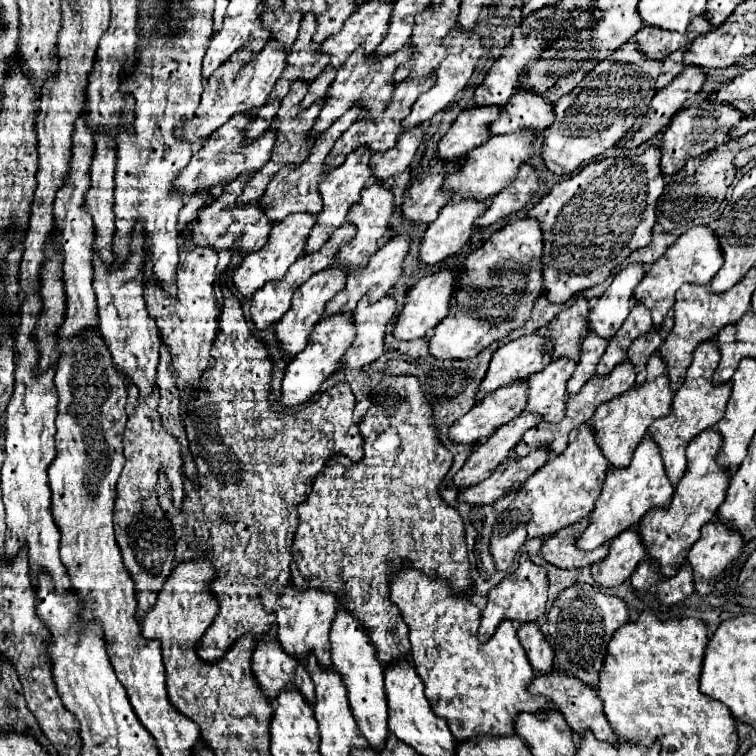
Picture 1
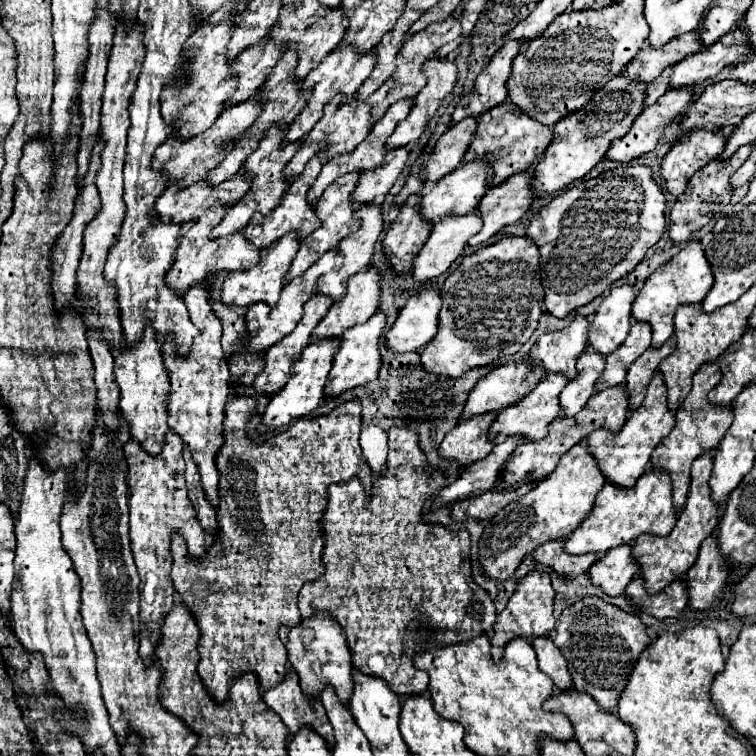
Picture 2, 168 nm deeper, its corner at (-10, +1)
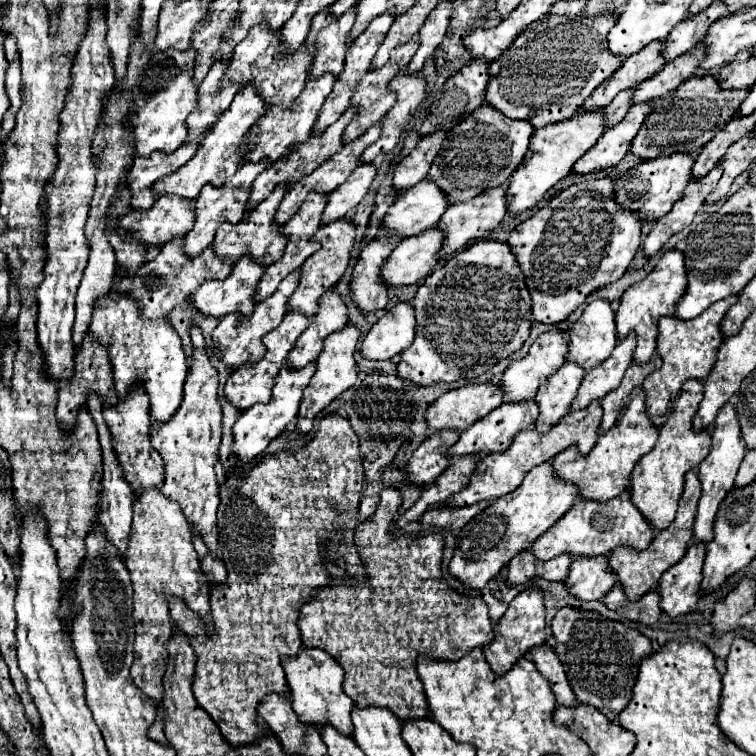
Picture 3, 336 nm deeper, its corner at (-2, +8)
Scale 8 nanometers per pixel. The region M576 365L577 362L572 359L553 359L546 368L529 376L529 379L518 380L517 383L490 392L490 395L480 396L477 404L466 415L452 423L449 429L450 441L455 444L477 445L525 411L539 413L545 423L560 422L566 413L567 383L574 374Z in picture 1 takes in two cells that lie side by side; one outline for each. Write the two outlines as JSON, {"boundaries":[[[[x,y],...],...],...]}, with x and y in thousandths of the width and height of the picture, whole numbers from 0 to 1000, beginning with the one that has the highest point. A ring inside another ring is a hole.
{"boundaries":[[[[731,475],[716,492],[700,497],[694,544],[713,546],[721,560],[741,558],[749,546],[750,507],[762,483],[757,475]]],[[[697,501],[685,503],[684,507],[676,507],[669,512],[659,513],[648,522],[639,522],[632,526],[631,534],[611,550],[607,556],[598,560],[594,567],[594,581],[602,587],[631,589],[635,583],[642,583],[646,577],[653,574],[656,567],[675,558],[683,550],[694,545],[697,536],[697,519],[700,512]]]]}

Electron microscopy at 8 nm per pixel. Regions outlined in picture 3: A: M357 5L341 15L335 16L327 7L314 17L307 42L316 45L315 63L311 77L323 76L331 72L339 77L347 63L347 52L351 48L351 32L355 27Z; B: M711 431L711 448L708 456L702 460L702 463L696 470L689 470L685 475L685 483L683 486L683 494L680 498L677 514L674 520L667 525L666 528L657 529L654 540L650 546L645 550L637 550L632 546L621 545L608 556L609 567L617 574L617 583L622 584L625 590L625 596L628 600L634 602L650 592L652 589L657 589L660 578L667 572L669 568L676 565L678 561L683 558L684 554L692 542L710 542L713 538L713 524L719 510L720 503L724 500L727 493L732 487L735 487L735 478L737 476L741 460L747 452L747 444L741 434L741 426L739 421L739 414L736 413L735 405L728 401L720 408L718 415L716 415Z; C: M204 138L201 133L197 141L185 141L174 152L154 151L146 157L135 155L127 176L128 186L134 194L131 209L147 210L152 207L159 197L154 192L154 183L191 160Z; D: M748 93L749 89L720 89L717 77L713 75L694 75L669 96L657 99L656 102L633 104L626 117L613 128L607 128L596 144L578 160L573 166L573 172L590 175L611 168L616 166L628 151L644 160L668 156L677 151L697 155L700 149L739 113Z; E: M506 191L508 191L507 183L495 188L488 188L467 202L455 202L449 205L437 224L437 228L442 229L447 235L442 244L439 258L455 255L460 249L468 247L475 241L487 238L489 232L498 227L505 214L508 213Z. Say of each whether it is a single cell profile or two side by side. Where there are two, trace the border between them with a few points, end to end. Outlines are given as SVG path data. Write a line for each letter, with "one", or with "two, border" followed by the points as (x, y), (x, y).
A: one
B: two, border (696, 470), (701, 493), (696, 504), (692, 541)
C: one
D: two, border (654, 102), (652, 104), (653, 110), (643, 120), (631, 140), (630, 150)
E: one

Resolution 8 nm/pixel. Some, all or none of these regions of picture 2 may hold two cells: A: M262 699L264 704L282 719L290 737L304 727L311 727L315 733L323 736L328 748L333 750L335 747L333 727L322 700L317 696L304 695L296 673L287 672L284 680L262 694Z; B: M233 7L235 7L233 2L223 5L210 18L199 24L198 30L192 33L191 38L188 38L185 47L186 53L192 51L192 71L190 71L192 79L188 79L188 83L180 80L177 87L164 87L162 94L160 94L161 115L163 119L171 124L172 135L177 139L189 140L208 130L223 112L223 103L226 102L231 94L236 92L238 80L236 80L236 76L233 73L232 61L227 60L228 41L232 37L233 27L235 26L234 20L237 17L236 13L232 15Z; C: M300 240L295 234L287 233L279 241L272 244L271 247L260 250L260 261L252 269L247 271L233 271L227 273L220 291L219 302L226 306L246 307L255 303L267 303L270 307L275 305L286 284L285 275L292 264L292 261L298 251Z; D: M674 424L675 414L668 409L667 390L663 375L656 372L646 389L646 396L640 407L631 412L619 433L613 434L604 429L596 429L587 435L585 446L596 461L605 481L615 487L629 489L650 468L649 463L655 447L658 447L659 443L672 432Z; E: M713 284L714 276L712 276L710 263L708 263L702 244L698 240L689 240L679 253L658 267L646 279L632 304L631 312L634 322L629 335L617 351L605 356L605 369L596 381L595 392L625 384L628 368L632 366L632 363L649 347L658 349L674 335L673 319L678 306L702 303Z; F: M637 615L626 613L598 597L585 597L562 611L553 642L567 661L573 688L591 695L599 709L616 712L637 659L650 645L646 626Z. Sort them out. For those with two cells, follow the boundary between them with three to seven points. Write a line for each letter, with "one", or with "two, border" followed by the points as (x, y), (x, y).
A: one
B: one
C: one
D: one
E: two, border (634, 321), (643, 321), (648, 324), (651, 329), (651, 345)
F: one

